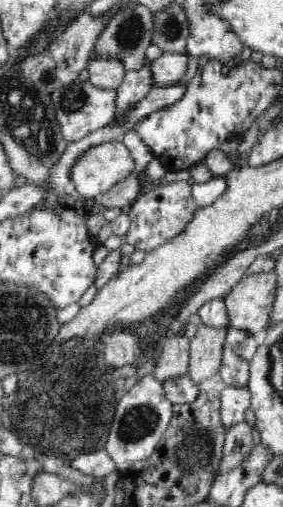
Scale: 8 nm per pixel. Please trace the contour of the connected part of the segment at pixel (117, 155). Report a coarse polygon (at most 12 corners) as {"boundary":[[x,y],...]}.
{"boundary":[[122,139],[90,149],[72,168],[94,198],[136,173]]}

